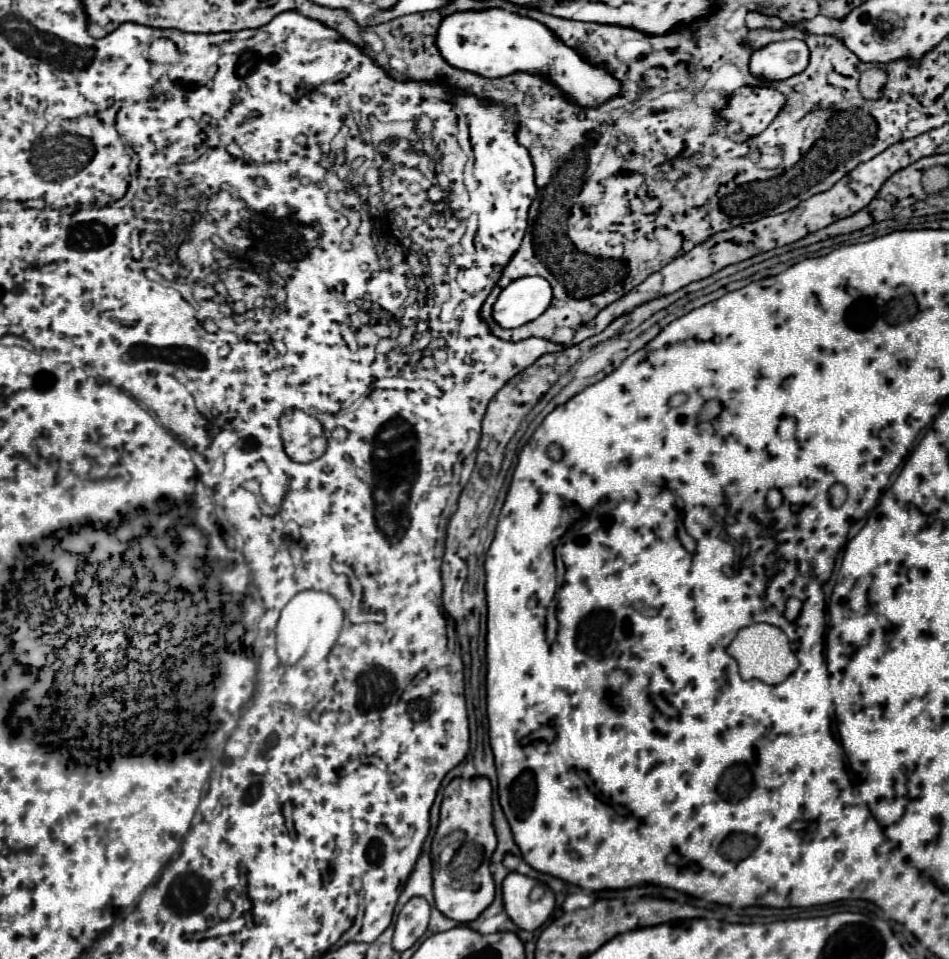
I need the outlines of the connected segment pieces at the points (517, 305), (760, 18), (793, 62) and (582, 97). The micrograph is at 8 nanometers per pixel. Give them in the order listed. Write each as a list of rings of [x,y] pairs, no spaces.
[[[521,277],[511,281],[493,305],[493,319],[503,329],[521,327],[537,319],[551,303],[551,287],[543,277]]]
[[[751,11],[747,13],[747,27],[749,29],[757,29],[757,27],[771,27],[771,29],[781,29],[783,23],[779,17],[771,17],[771,15],[765,15],[761,11]]]
[[[779,41],[771,43],[751,57],[751,73],[769,81],[781,81],[801,73],[809,63],[809,49],[803,41]]]
[[[503,9],[457,11],[447,15],[437,31],[437,49],[451,67],[475,71],[489,79],[515,71],[547,75],[547,79],[551,79],[567,99],[575,99],[579,107],[599,107],[599,103],[607,103],[607,99],[613,99],[621,91],[621,81],[615,79],[603,63],[589,63],[585,55],[567,47],[543,23]]]

